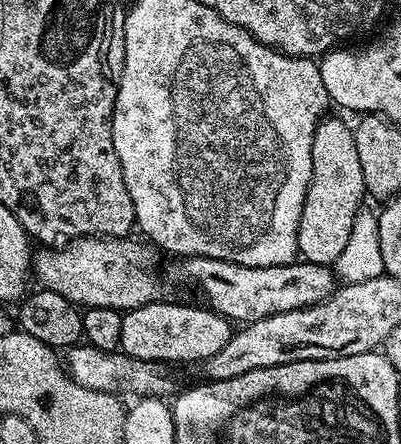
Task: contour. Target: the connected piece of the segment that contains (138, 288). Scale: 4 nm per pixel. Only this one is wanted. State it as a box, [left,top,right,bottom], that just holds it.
[31,237,162,311]

